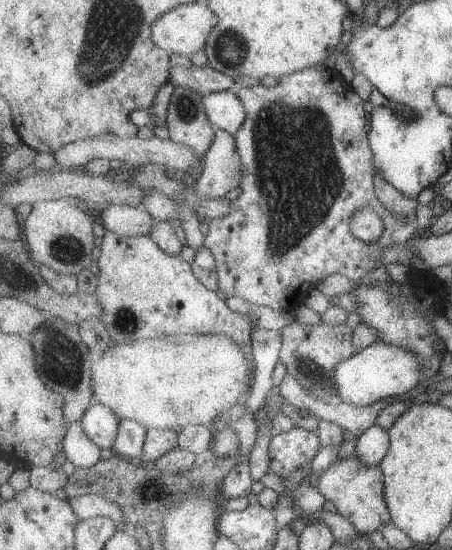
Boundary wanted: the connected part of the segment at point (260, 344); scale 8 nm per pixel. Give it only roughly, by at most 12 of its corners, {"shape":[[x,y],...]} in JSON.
{"shape":[[282,331],[250,333],[254,357],[250,407],[261,407],[271,392],[282,351]]}

